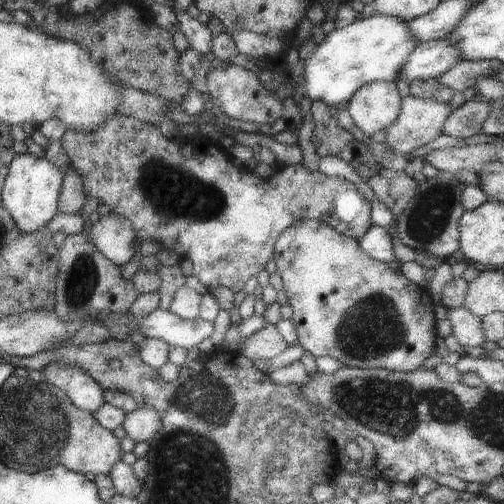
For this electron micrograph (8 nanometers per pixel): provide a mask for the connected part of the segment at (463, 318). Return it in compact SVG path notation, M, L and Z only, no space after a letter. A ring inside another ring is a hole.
M465 307L449 309L448 320L452 324L453 335L465 350L478 348L486 341L481 318L472 314Z

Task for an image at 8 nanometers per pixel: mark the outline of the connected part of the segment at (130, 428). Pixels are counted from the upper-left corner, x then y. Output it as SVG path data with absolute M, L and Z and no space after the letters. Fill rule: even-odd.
M137 407L137 410L125 416L122 428L127 437L135 443L149 441L160 429L162 423L159 414L152 407Z

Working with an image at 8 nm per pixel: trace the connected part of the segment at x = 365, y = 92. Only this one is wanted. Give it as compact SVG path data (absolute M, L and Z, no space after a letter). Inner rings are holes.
M372 81L350 97L344 116L354 129L372 136L397 121L402 102L395 81Z

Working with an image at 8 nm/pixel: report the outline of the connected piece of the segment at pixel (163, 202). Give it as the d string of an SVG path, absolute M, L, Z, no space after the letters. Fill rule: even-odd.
M116 114L93 133L69 128L59 141L71 158L69 166L81 174L86 194L98 197L100 204L109 206L111 212L130 220L141 242L156 240L162 249L172 254L176 252L181 260L190 258L193 274L207 288L228 286L234 293L242 290L252 276L264 269L277 240L294 222L316 219L354 239L363 237L372 225L372 203L345 178L329 177L320 171L310 172L301 164L278 168L272 178L259 178L255 171L232 164L222 150L204 140L170 140L162 136L157 125L134 117Z

